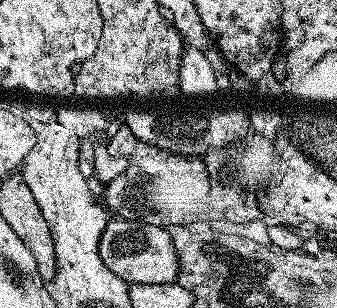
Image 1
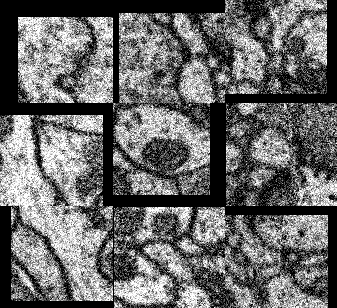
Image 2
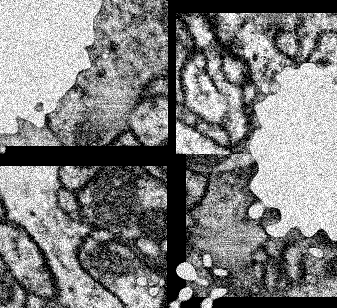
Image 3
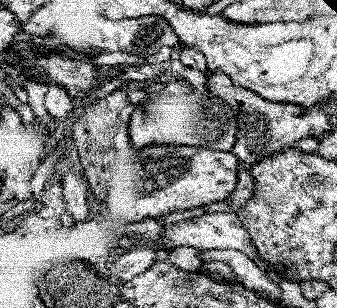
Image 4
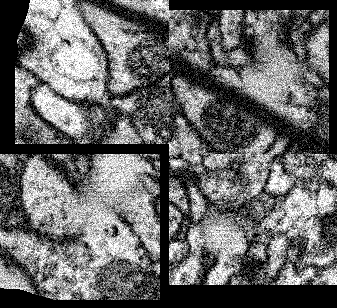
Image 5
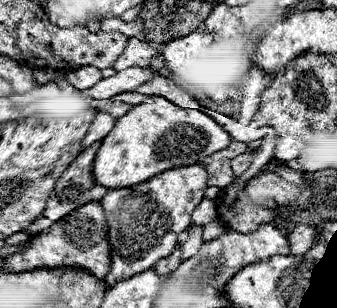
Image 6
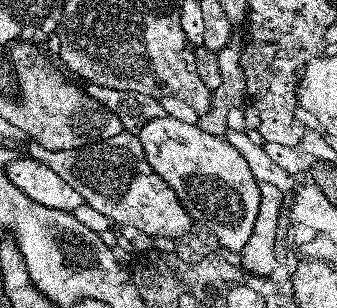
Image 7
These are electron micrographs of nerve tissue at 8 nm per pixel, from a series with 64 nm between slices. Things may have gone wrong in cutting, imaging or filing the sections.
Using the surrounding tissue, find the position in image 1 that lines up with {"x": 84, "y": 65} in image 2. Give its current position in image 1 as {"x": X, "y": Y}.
{"x": 86, "y": 50}

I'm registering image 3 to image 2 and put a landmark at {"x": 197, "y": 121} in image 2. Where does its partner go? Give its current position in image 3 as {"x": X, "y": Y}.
{"x": 218, "y": 142}

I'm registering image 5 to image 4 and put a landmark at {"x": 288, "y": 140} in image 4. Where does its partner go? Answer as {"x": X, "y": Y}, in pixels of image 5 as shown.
{"x": 133, "y": 35}

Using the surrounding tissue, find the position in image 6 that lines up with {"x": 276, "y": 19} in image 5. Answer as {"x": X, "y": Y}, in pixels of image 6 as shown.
{"x": 34, "y": 26}

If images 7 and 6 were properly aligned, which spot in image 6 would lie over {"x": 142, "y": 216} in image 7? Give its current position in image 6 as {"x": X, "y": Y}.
{"x": 182, "y": 201}

